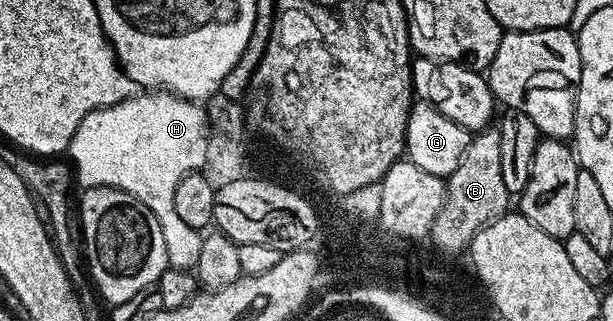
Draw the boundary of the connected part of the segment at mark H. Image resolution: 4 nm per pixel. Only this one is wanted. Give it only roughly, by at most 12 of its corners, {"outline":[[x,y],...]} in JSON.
{"outline":[[166,91],[95,109],[69,146],[80,186],[133,195],[167,264],[204,234],[173,195],[202,170],[207,110]]}

